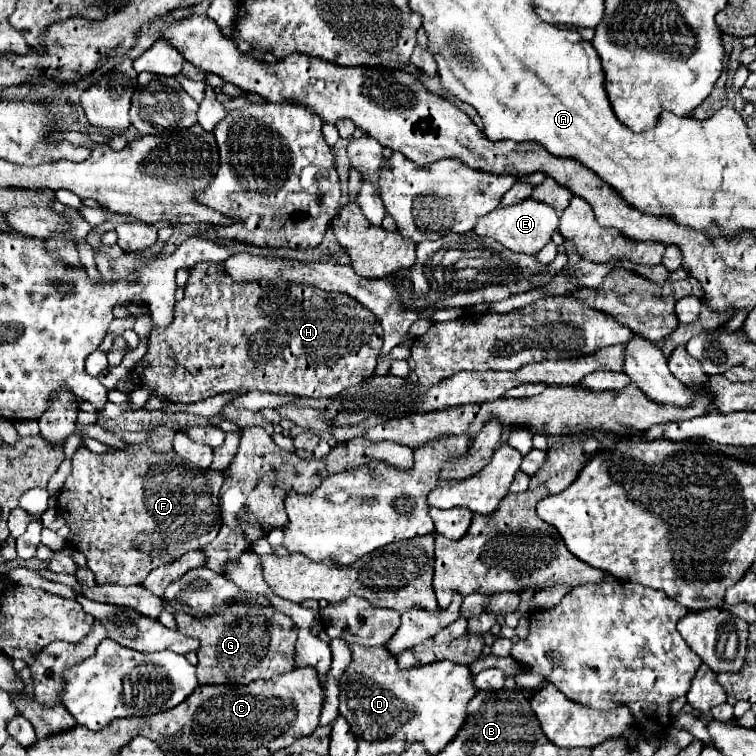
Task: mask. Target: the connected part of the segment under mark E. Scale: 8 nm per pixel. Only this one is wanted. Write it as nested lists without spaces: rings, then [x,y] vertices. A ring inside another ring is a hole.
[[[526,198],[512,206],[498,206],[496,210],[492,210],[492,214],[484,214],[484,218],[480,218],[480,222],[476,224],[474,232],[490,236],[514,252],[538,254],[538,250],[550,242],[552,232],[556,228],[558,228],[558,216],[552,210],[552,206],[536,202],[534,198]]]

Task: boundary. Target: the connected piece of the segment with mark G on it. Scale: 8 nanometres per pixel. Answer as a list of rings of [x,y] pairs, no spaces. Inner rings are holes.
[[[234,604],[228,606],[222,614],[216,616],[190,616],[184,612],[174,614],[178,630],[188,636],[196,636],[200,640],[198,656],[198,682],[200,684],[248,684],[254,680],[270,680],[272,676],[290,672],[294,668],[294,644],[298,638],[296,624],[282,612],[278,612],[274,606],[258,606],[258,604]]]

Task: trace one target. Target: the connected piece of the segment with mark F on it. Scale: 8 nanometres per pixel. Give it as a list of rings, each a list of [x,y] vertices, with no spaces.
[[[158,424],[148,430],[150,438],[142,444],[130,444],[128,448],[112,448],[106,454],[94,454],[88,448],[80,450],[72,458],[72,472],[66,478],[64,490],[58,496],[58,512],[70,526],[68,542],[84,552],[88,568],[94,572],[98,584],[142,584],[144,578],[160,564],[170,564],[190,550],[202,550],[208,546],[222,524],[220,518],[220,486],[224,482],[222,470],[196,470],[188,466],[172,448],[172,426]]]

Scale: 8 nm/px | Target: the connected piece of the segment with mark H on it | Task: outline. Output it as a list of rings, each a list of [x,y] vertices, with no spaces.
[[[208,260],[190,268],[184,292],[184,298],[174,306],[172,322],[166,328],[152,328],[148,336],[148,352],[132,370],[136,374],[134,382],[150,386],[152,396],[192,404],[216,394],[248,388],[274,394],[334,398],[344,388],[374,376],[382,328],[372,312],[364,310],[364,306],[346,294],[284,282],[280,278],[276,282],[234,282],[226,274],[224,264]]]

